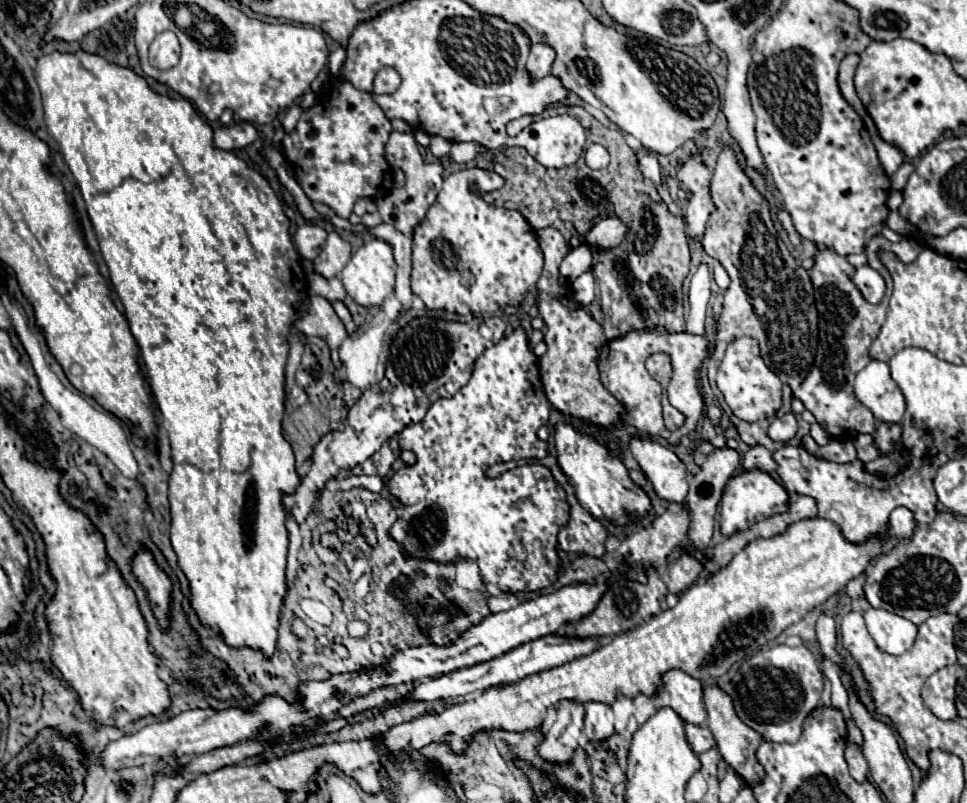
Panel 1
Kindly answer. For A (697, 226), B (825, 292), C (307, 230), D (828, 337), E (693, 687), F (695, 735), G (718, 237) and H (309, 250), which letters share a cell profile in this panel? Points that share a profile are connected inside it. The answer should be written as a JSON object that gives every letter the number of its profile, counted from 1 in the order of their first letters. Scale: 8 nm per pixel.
{"A":1,"B":2,"C":3,"D":2,"E":4,"F":5,"G":6,"H":3}

